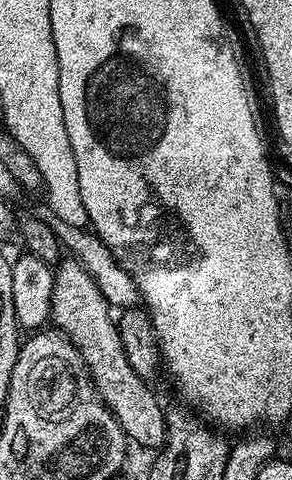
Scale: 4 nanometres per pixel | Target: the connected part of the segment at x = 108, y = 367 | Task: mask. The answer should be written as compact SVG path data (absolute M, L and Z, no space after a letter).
M74 258L64 259L58 267L51 295L50 319L54 327L65 333L77 346L91 371L99 396L117 418L128 441L132 445L140 444L143 448L163 448L165 441L159 437L159 419L165 415L165 409L151 393L152 387L148 381L140 380L137 374L133 374L133 366L129 366L129 358L121 342L118 323L113 316L111 320L111 315L112 309L85 269Z

